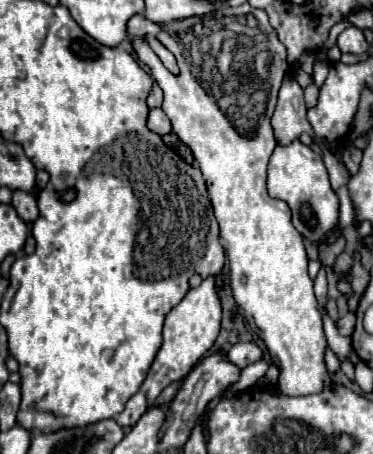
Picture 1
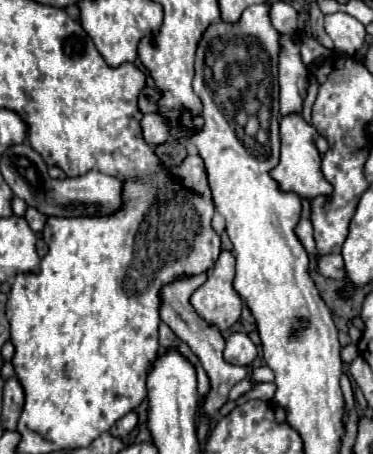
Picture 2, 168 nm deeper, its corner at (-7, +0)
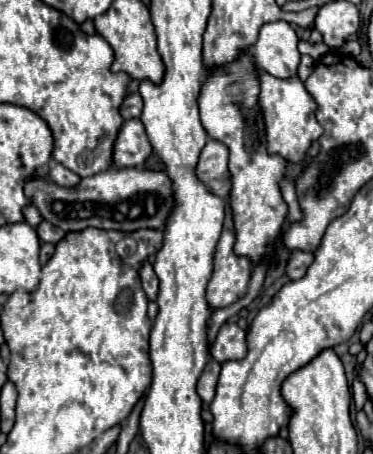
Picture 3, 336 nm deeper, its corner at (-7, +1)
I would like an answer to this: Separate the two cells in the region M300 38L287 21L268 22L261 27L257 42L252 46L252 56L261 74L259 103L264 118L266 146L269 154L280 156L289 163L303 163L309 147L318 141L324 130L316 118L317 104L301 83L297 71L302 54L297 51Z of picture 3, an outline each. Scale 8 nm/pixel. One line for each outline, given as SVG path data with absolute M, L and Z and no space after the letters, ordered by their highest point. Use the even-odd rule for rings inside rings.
M287 21L268 22L261 27L252 56L261 72L277 78L297 76L302 54L297 51L300 38Z
M261 72L258 79L260 110L264 118L263 129L265 129L269 154L280 156L289 163L303 163L311 143L318 141L324 132L316 118L317 104L307 92L305 84L301 83L299 76L277 78Z

